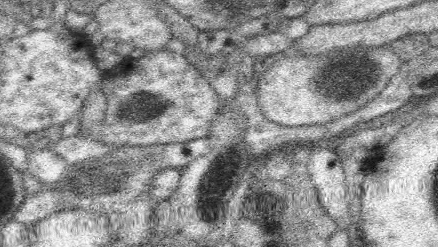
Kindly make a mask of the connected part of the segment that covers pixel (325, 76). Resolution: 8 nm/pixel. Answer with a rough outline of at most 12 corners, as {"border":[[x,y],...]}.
{"border":[[387,45],[286,53],[252,106],[283,126],[371,102],[401,64]]}

